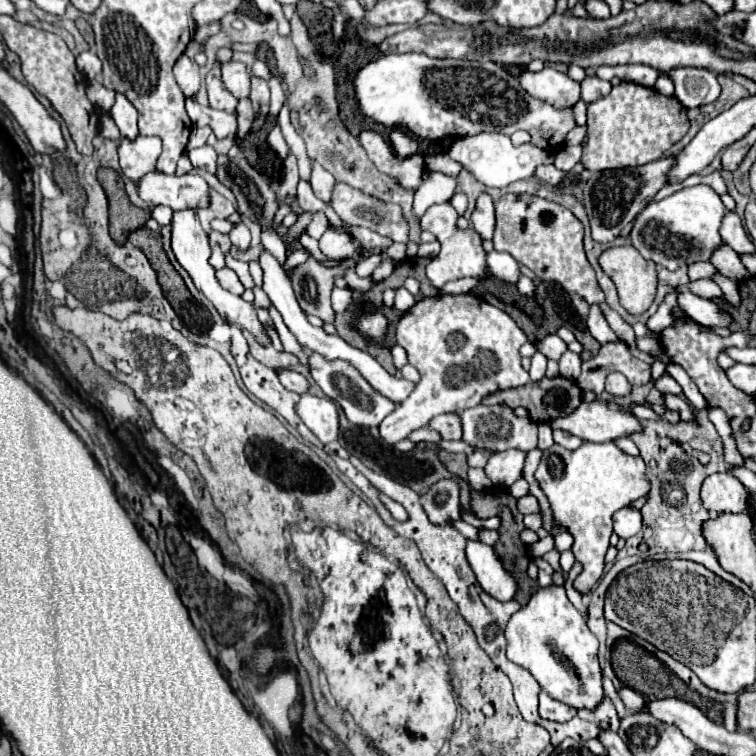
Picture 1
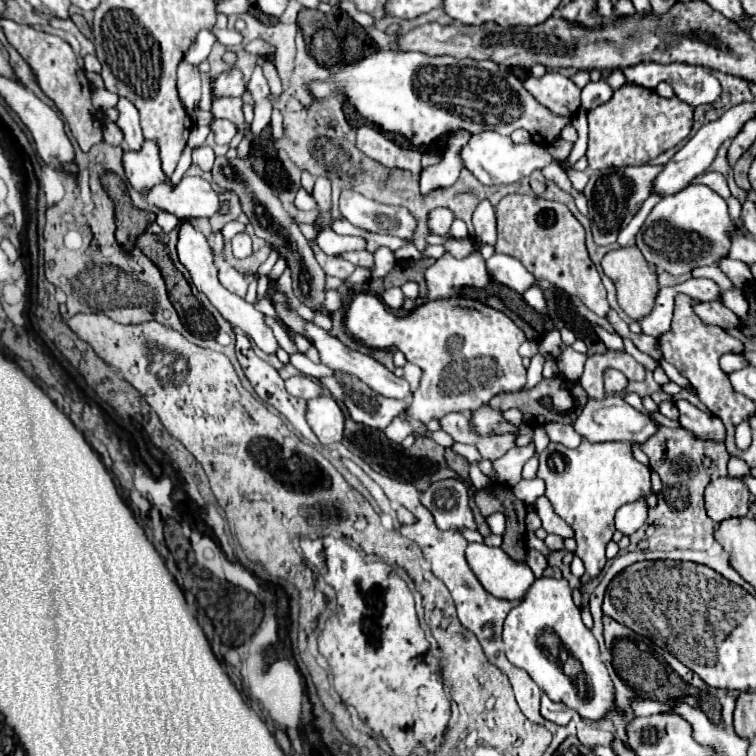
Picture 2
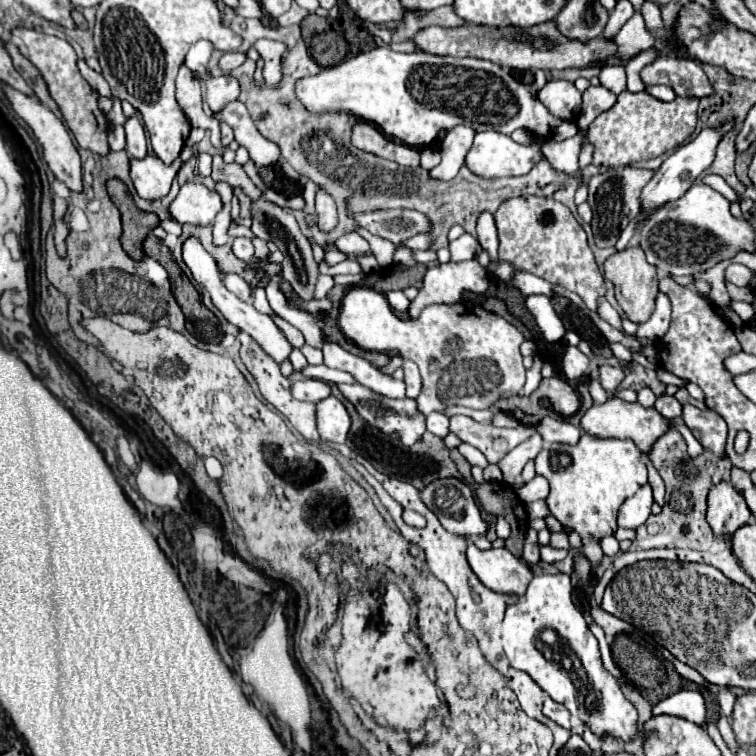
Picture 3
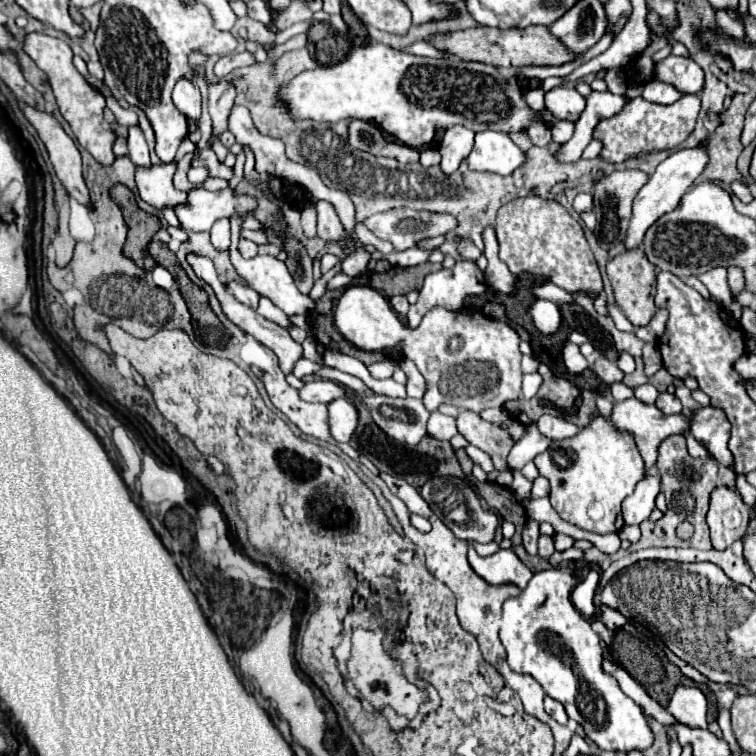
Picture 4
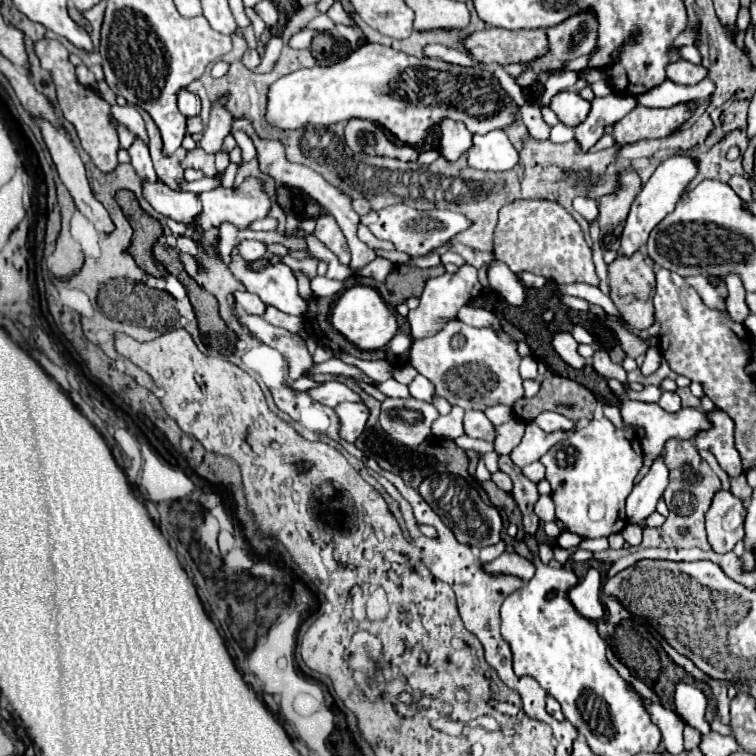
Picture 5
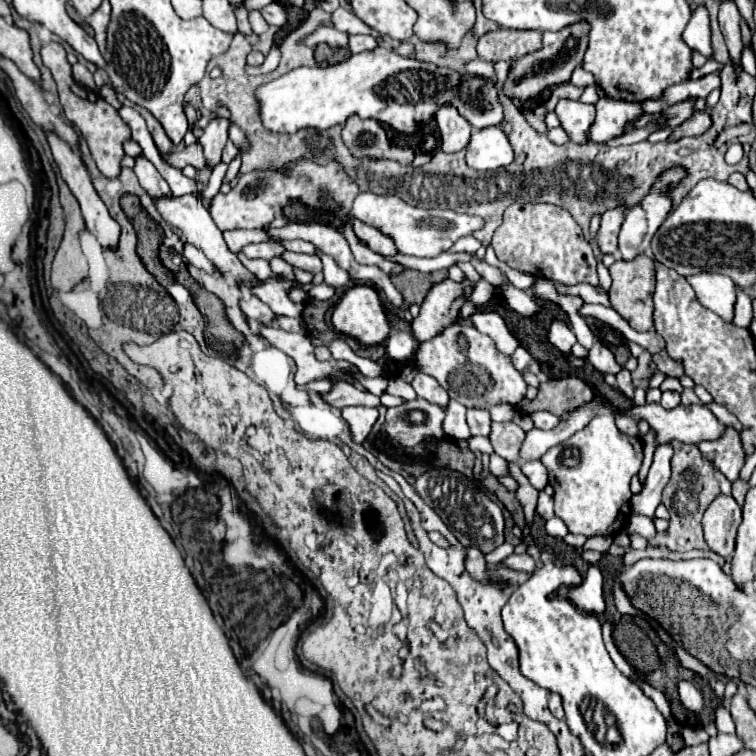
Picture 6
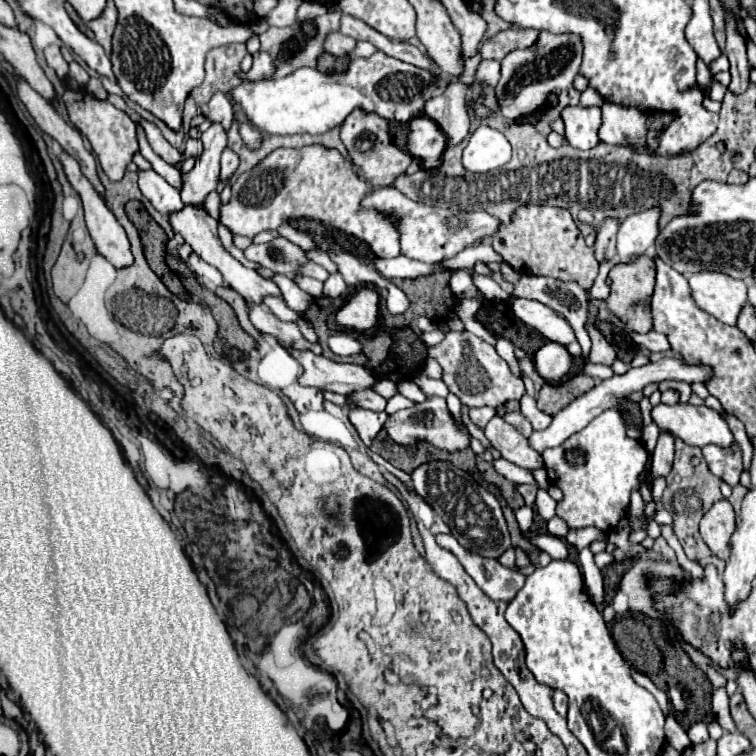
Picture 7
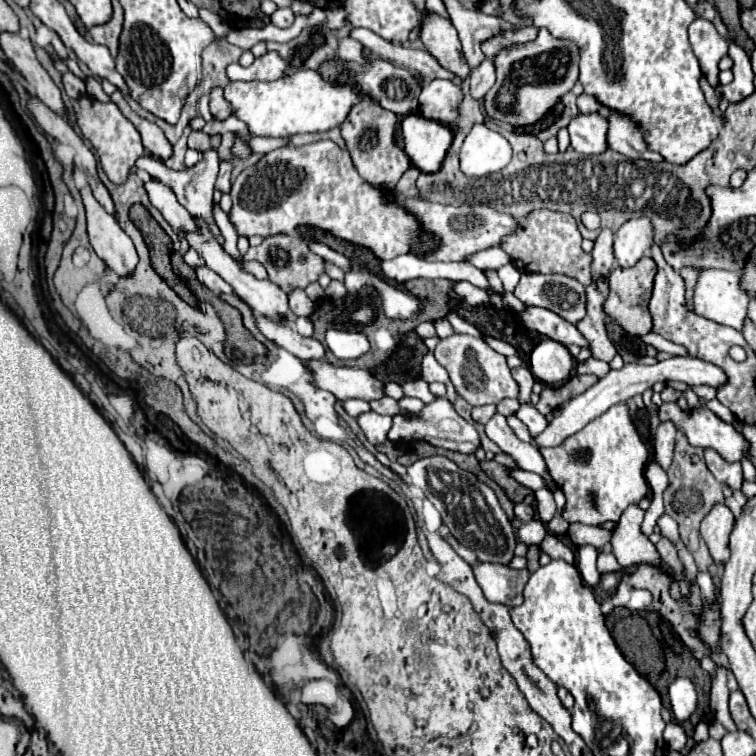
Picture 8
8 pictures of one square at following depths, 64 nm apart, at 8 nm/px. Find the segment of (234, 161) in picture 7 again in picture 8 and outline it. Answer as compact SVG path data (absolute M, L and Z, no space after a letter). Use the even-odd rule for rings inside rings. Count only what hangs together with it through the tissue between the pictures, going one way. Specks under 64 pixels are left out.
M222 162L220 172L218 172L218 180L216 180L216 190L222 192L222 194L230 192L230 172L232 172L232 166Z

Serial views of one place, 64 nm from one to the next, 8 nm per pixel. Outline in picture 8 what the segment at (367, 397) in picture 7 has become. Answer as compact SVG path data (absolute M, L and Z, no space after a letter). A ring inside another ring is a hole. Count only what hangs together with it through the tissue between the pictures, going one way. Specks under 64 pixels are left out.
M388 396L370 402L370 406L372 406L372 410L378 412L378 414L388 414L388 416L396 416L396 414L400 414L400 416L408 416L408 418L414 418L414 416L416 416L416 414L412 414L412 412L402 410L402 408L398 406L398 402L396 402L394 398L388 398Z

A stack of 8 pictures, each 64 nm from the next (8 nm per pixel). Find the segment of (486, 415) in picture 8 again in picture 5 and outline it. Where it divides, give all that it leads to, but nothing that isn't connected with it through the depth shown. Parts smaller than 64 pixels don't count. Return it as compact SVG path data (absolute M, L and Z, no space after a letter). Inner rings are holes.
M466 410L464 430L470 438L484 438L488 442L494 440L494 424L480 410Z

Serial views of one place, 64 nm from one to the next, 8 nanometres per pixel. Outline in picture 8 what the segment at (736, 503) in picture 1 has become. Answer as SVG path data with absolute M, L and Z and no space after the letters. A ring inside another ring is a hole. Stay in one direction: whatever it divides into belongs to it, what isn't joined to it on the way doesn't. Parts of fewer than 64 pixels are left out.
M716 504L712 512L702 520L700 534L710 550L714 562L726 562L730 556L728 536L734 528L734 516L726 504Z

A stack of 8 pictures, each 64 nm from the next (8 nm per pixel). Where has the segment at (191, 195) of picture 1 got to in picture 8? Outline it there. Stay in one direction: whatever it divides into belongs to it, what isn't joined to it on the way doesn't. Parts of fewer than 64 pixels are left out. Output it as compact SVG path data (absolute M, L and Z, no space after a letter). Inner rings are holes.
M320 140L306 146L286 146L266 154L258 160L258 164L240 172L232 184L232 202L234 206L230 212L230 222L236 226L238 234L246 238L254 234L264 238L274 234L292 234L300 226L312 226L330 232L334 238L364 246L372 250L380 260L388 260L400 254L432 254L440 244L438 236L432 236L428 230L424 230L420 220L396 204L384 188L368 184L356 172L348 150L336 146L332 140Z

